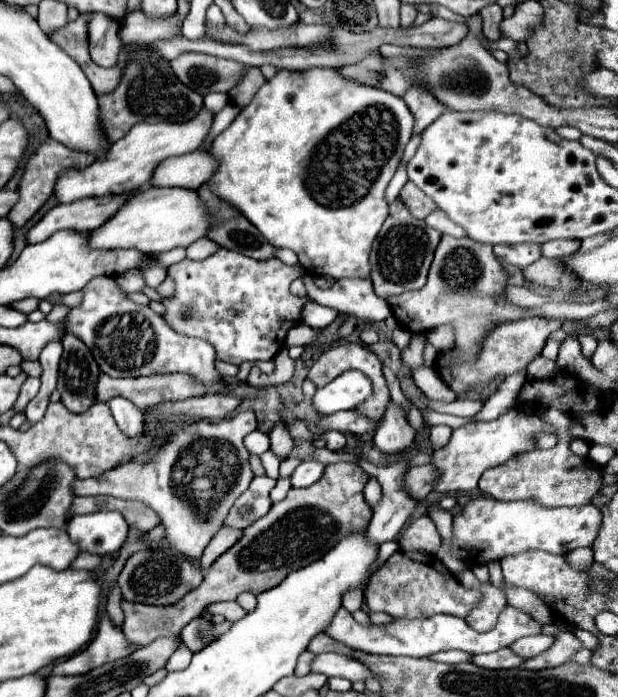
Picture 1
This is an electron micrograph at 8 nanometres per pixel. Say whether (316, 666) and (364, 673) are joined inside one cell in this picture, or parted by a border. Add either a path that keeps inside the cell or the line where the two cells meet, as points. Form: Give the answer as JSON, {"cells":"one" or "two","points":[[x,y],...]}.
{"cells":"one","points":[[340,668]]}

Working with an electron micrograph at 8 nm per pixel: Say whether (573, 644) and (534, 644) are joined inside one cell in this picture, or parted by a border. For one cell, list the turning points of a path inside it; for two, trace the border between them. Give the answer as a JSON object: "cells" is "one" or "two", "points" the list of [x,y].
{"cells":"two","points":[[524,660],[540,655],[543,651],[549,649],[554,643],[554,637]]}

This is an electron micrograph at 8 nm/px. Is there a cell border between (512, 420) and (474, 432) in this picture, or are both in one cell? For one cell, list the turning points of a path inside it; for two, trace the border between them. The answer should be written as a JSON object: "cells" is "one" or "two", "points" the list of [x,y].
{"cells":"one","points":[[491,437]]}

